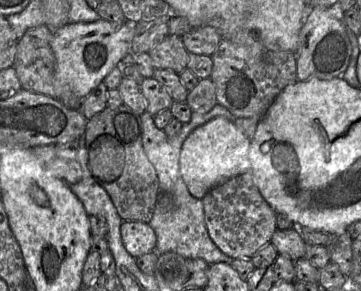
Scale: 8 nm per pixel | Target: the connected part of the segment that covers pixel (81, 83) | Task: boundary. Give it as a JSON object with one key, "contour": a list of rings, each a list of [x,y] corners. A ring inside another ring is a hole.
{"contour":[[[99,19],[90,23],[67,23],[54,30],[51,40],[55,56],[54,80],[63,86],[63,90],[84,98],[124,56],[131,53],[136,24],[130,20],[116,24]]]}

